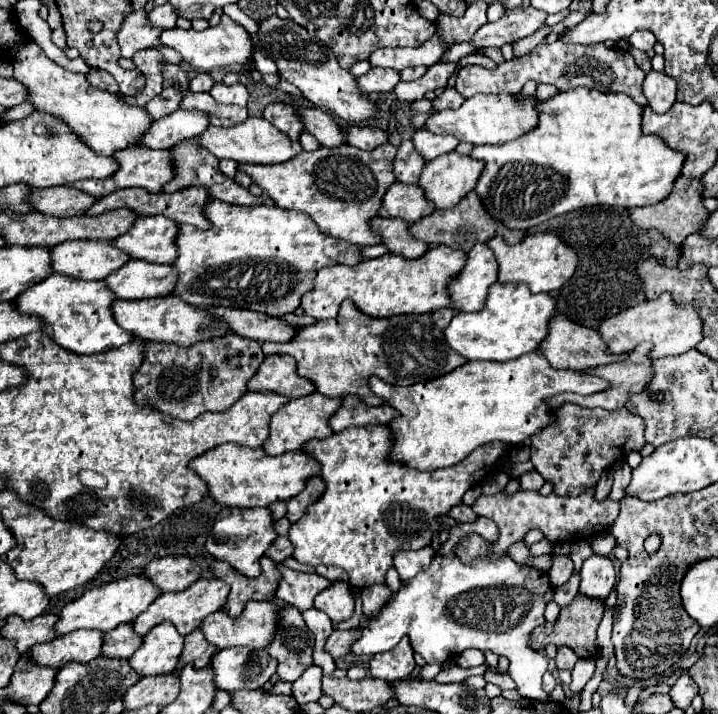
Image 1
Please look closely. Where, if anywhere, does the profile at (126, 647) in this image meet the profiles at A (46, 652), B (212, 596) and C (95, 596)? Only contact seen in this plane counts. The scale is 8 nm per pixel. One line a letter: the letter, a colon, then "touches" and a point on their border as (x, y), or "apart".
A: touches (102, 643)
B: touches (135, 631)
C: touches (118, 625)

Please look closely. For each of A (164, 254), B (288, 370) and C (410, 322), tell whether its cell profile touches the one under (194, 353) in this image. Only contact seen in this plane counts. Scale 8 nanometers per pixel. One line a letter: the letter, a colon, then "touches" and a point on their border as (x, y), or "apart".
A: apart
B: touches (255, 373)
C: touches (262, 349)

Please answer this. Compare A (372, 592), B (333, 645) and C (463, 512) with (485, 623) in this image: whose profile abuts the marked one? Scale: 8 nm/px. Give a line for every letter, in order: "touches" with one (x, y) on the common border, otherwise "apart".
A: touches (382, 608)
B: touches (355, 640)
C: touches (468, 522)

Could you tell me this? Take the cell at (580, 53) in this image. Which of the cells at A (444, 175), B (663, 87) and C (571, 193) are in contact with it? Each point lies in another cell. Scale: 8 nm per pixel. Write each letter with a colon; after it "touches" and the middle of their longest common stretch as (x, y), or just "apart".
A: apart
B: touches (642, 91)
C: touches (605, 91)

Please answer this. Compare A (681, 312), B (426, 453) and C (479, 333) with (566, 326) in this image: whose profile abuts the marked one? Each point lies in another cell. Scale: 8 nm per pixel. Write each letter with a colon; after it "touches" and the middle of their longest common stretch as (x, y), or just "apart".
A: touches (607, 345)
B: touches (557, 367)
C: touches (548, 330)

